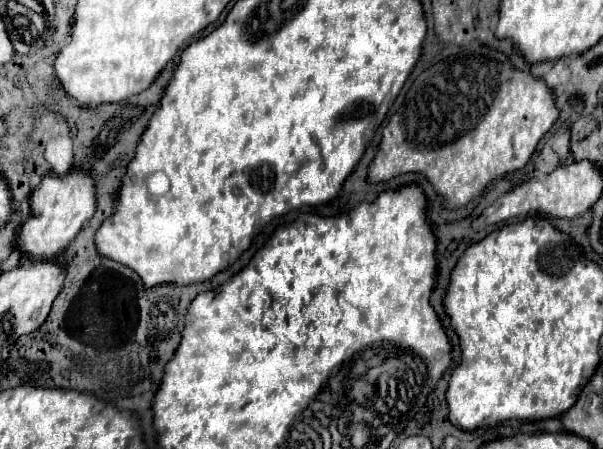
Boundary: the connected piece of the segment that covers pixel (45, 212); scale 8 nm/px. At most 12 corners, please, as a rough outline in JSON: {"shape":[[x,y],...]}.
{"shape":[[87,172],[47,174],[17,230],[55,258],[95,214]]}

